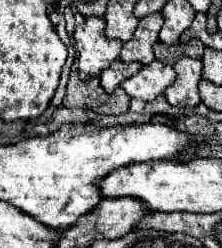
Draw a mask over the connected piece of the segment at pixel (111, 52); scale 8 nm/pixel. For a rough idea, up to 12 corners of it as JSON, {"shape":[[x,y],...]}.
{"shape":[[103,17],[73,33],[81,79],[97,77],[121,51],[105,35]]}

